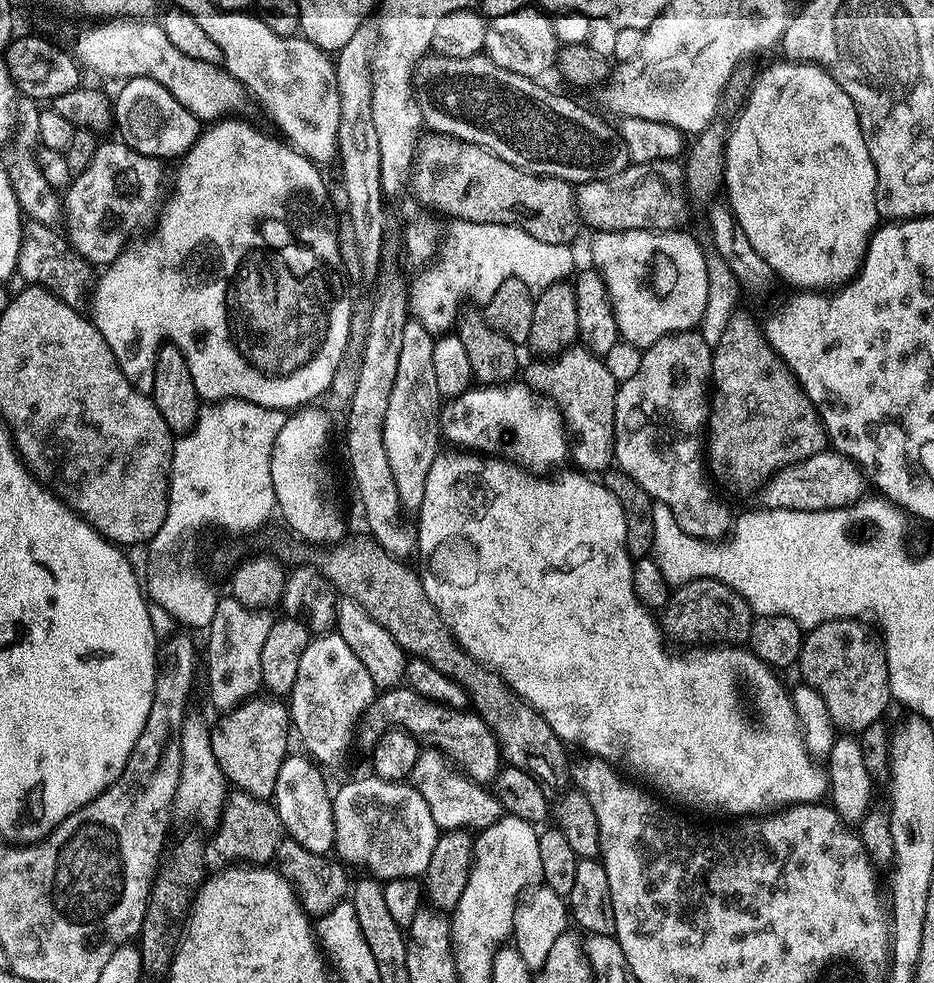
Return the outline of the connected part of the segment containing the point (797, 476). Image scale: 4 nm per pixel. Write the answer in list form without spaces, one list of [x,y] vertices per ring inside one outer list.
[[[835,450],[814,454],[803,464],[783,468],[765,485],[763,507],[807,512],[821,508],[847,508],[865,499],[864,476],[861,465]]]

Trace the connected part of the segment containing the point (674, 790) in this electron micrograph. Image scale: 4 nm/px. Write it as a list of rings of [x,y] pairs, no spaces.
[[[444,450],[439,456],[434,458],[434,466],[430,466],[430,474],[426,474],[426,494],[422,494],[422,506],[418,515],[415,517],[414,535],[416,537],[416,552],[420,556],[420,568],[418,567],[418,575],[422,586],[426,590],[426,598],[430,598],[430,602],[434,606],[434,610],[438,610],[438,614],[442,618],[442,622],[452,631],[452,639],[456,641],[458,647],[468,656],[474,657],[477,662],[489,668],[492,672],[496,672],[502,679],[512,687],[513,692],[517,692],[522,699],[529,704],[538,714],[542,714],[542,718],[546,718],[546,722],[554,730],[554,734],[558,734],[565,745],[573,746],[577,744],[580,748],[585,748],[585,753],[600,757],[601,760],[607,760],[613,765],[621,766],[625,764],[632,772],[637,772],[641,776],[639,779],[645,785],[651,786],[657,793],[665,792],[669,796],[669,801],[677,800],[680,804],[689,804],[692,808],[701,808],[704,812],[729,812],[732,816],[743,817],[745,814],[758,814],[763,810],[776,810],[781,806],[791,806],[793,804],[811,804],[821,799],[820,795],[828,792],[828,777],[825,769],[820,768],[817,761],[804,746],[804,739],[800,733],[800,723],[796,717],[796,708],[792,704],[792,697],[789,689],[784,689],[784,684],[779,680],[777,673],[769,668],[767,664],[763,664],[754,653],[744,646],[708,646],[703,650],[696,650],[689,660],[671,660],[668,652],[664,649],[666,645],[665,637],[662,635],[662,629],[658,623],[657,617],[646,606],[642,606],[642,602],[638,602],[638,598],[634,594],[634,578],[632,577],[632,565],[634,563],[632,556],[626,550],[624,543],[626,542],[626,514],[622,514],[622,506],[618,502],[618,498],[614,498],[614,494],[610,494],[610,490],[606,490],[606,486],[599,479],[593,478],[591,475],[585,474],[579,470],[571,470],[572,472],[560,472],[557,476],[535,476],[535,471],[529,470],[527,467],[511,460],[497,458],[492,454],[477,454],[471,450]]]

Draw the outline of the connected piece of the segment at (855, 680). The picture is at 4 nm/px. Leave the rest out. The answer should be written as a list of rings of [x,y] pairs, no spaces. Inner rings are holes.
[[[860,618],[826,620],[817,628],[807,629],[798,661],[799,679],[822,696],[822,702],[826,702],[826,710],[830,710],[832,724],[844,734],[858,734],[866,730],[866,726],[870,726],[875,720],[885,715],[883,712],[887,710],[888,704],[890,705],[888,663],[884,642],[874,631],[873,625],[863,624],[864,622]]]

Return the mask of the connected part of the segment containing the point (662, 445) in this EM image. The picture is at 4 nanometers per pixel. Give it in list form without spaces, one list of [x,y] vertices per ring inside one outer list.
[[[696,330],[673,332],[643,349],[642,366],[638,366],[634,378],[619,381],[616,390],[614,460],[619,471],[630,474],[630,478],[634,478],[642,490],[651,494],[655,503],[670,506],[670,514],[674,514],[678,526],[682,526],[686,534],[696,536],[699,540],[720,542],[729,535],[733,525],[732,516],[727,506],[716,497],[712,489],[713,481],[706,471],[706,429],[710,411],[713,351],[714,348]]]

